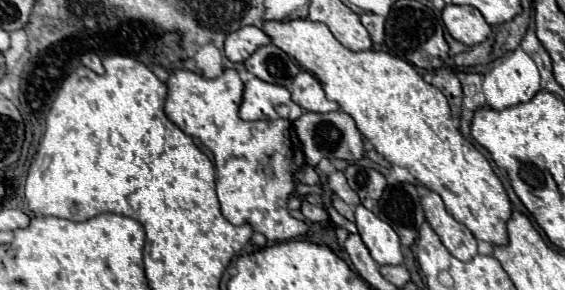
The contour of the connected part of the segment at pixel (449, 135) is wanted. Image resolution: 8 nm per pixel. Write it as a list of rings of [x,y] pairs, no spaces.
[[[264,22],[262,30],[272,36],[278,48],[320,80],[326,98],[338,102],[340,110],[354,118],[356,128],[384,160],[406,168],[418,182],[436,192],[444,200],[446,210],[478,240],[490,246],[508,242],[506,222],[512,216],[512,204],[500,178],[450,120],[446,96],[424,82],[412,64],[386,52],[352,52],[320,22]]]

